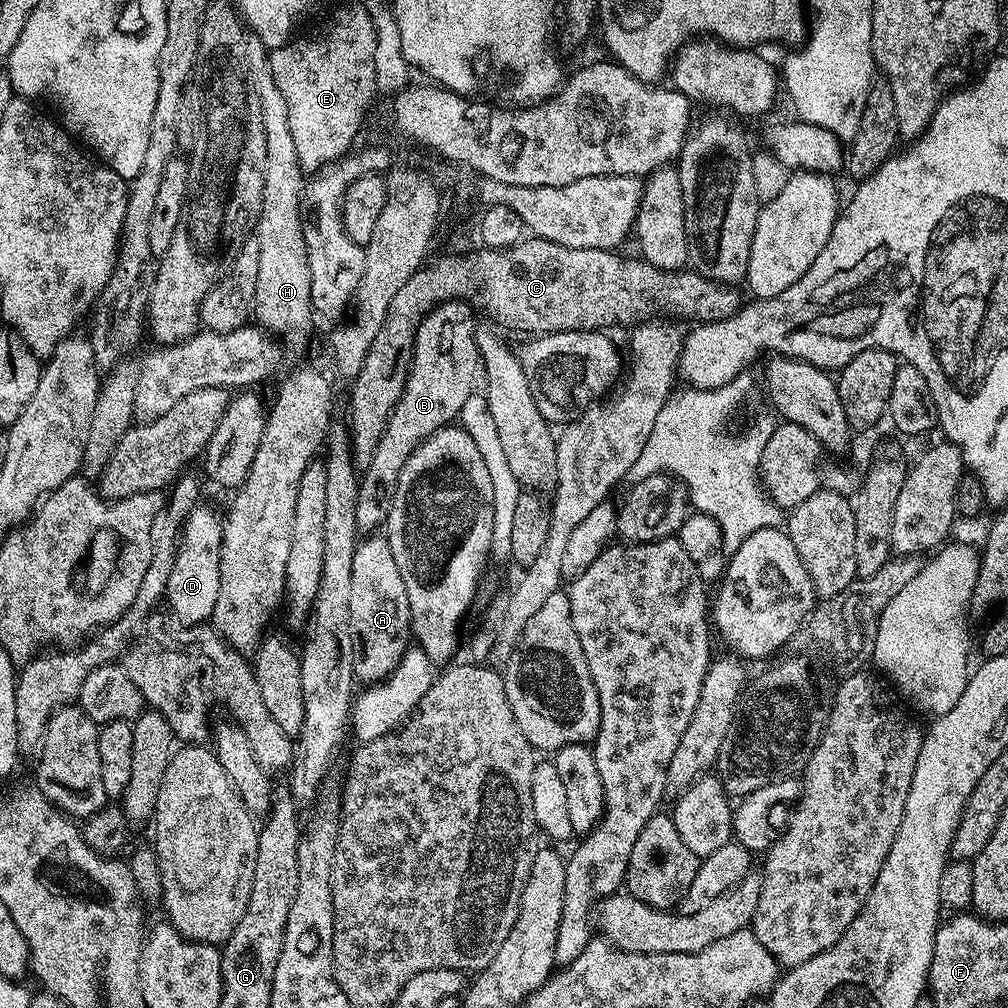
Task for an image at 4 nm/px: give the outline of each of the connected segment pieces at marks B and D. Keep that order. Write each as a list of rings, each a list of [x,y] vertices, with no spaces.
[[[447,300],[445,304],[439,304],[434,311],[428,312],[422,318],[414,338],[414,354],[406,378],[406,386],[386,422],[386,430],[378,446],[374,446],[374,454],[370,462],[359,477],[358,506],[354,510],[357,533],[376,534],[387,525],[390,506],[394,502],[394,490],[398,490],[398,474],[402,474],[402,466],[406,466],[406,458],[410,458],[417,444],[427,436],[440,428],[449,427],[459,417],[466,398],[477,391],[476,380],[478,384],[482,376],[482,365],[480,351],[476,345],[478,321],[472,315],[474,315],[473,309],[465,301]]]
[[[204,507],[193,508],[184,520],[174,558],[174,570],[170,570],[166,604],[172,607],[172,612],[176,615],[175,623],[180,626],[211,621],[214,602],[218,602],[224,525],[221,513],[219,516],[214,509]]]

